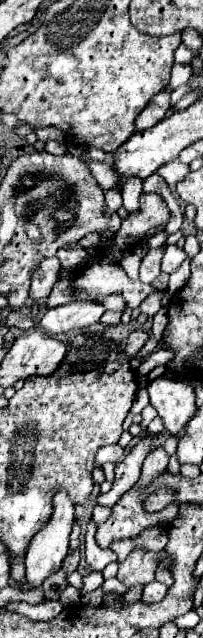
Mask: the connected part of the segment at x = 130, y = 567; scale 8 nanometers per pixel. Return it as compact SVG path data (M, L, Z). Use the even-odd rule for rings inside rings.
M133 550L127 556L127 560L121 562L119 572L117 572L117 580L123 582L127 586L127 590L131 590L133 586L139 586L139 584L145 586L155 580L155 570L157 570L157 564L161 558L171 568L171 560L165 550L161 550L157 554L145 552L145 550Z

